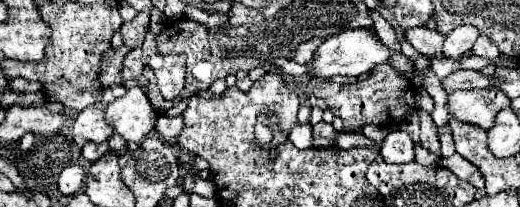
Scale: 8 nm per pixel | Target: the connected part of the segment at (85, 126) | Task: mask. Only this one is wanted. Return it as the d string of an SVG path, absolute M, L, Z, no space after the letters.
M106 88L102 102L92 104L92 106L84 108L84 112L76 114L76 120L72 126L72 136L74 136L74 142L78 142L78 146L84 146L88 142L102 144L114 132L110 128L110 124L104 120L106 104L112 100L114 100L114 92L112 92L112 88Z

